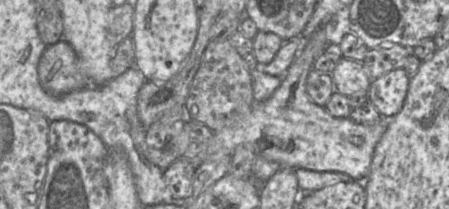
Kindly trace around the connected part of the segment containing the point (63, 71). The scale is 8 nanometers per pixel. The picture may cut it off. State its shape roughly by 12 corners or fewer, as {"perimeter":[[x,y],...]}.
{"perimeter":[[64,40],[38,63],[53,96],[88,87],[75,51]]}

